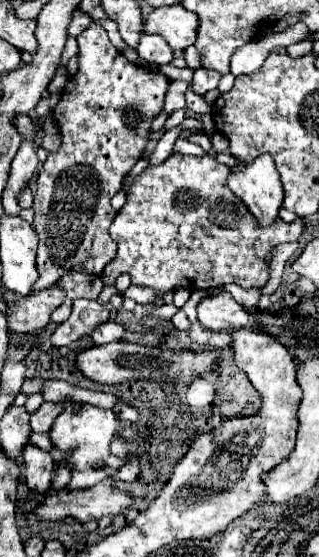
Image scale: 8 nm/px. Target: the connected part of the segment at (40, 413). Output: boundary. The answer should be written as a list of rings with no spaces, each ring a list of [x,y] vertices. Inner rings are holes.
[[[44,403],[38,411],[30,413],[30,427],[34,433],[48,433],[56,415],[62,413],[60,403]]]

